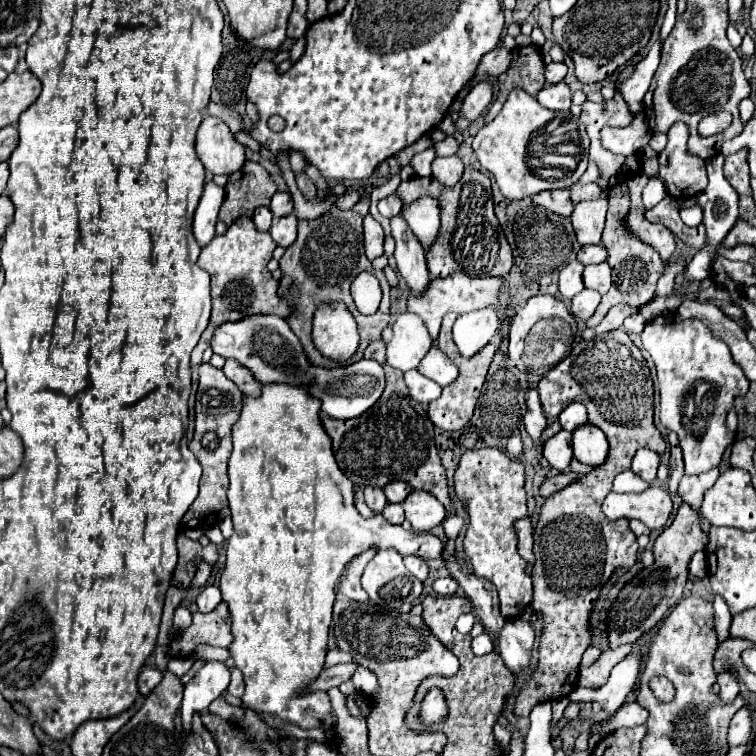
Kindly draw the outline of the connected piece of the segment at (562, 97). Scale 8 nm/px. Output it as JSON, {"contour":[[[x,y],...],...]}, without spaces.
{"contour":[[[558,82],[554,86],[544,86],[540,92],[538,92],[538,102],[544,106],[544,108],[550,108],[550,110],[564,110],[568,112],[570,110],[570,102],[572,102],[572,92],[568,88],[566,82]]]}

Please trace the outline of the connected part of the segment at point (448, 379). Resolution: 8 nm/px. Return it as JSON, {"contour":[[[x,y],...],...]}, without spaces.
{"contour":[[[432,346],[430,352],[424,356],[424,360],[420,362],[418,370],[432,378],[434,382],[438,382],[440,386],[448,386],[456,380],[458,376],[458,366],[450,362],[450,358],[438,348],[438,346]]]}

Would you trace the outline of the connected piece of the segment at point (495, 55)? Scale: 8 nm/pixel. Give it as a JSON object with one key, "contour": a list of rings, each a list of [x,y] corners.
{"contour":[[[498,44],[492,52],[488,52],[488,54],[482,58],[482,62],[480,62],[480,66],[478,66],[476,76],[482,76],[482,74],[500,76],[502,72],[506,72],[506,70],[508,70],[510,60],[512,60],[512,52],[510,52],[510,48],[506,48],[506,46],[502,46],[502,44]]]}

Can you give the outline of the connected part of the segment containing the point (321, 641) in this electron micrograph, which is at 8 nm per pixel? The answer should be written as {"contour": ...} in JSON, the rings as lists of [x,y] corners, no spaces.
{"contour":[[[266,384],[266,386],[262,386],[262,394],[258,398],[248,396],[244,400],[242,414],[232,428],[234,450],[232,450],[230,464],[228,464],[228,476],[230,476],[228,500],[230,500],[234,532],[232,532],[232,536],[228,540],[228,546],[226,546],[226,566],[224,566],[222,576],[220,576],[220,590],[222,590],[222,598],[228,602],[228,608],[230,608],[232,634],[234,634],[234,642],[230,646],[230,660],[236,668],[242,670],[244,682],[246,682],[246,692],[242,696],[244,706],[254,710],[254,712],[280,716],[282,720],[294,722],[304,730],[308,730],[308,728],[332,730],[334,724],[336,724],[336,714],[332,712],[330,698],[328,698],[326,692],[310,692],[306,696],[302,696],[300,692],[318,676],[318,672],[324,666],[324,658],[326,658],[326,650],[328,650],[328,630],[330,630],[330,622],[332,622],[332,604],[336,600],[336,590],[334,588],[338,584],[338,578],[340,578],[344,566],[352,558],[356,558],[358,554],[366,552],[368,548],[376,548],[376,550],[394,548],[402,556],[414,554],[414,556],[420,556],[424,560],[432,560],[432,558],[442,556],[442,540],[436,538],[434,534],[430,534],[430,532],[422,532],[422,534],[420,532],[406,532],[402,526],[388,524],[382,516],[372,516],[372,518],[366,520],[358,514],[358,510],[354,508],[354,484],[340,472],[340,468],[334,460],[334,454],[332,454],[330,438],[328,438],[326,430],[322,428],[318,412],[320,412],[320,404],[312,396],[308,396],[304,388],[294,388],[294,386],[288,386],[288,384]]]}

